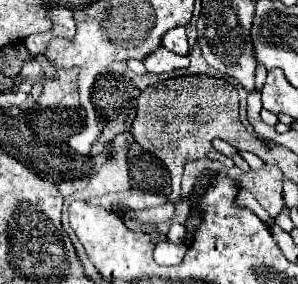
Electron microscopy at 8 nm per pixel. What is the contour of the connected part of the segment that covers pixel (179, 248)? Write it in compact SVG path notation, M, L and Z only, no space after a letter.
M159 241L155 245L155 261L159 265L179 265L187 253L187 245L183 243L169 243L169 241Z

